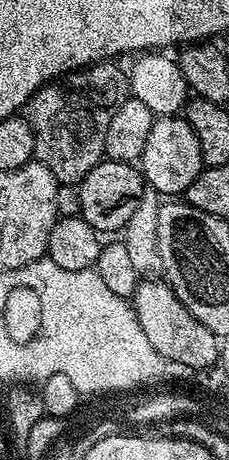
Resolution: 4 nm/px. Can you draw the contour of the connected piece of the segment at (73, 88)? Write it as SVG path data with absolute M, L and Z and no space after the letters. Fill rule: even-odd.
M102 62L67 72L42 86L25 103L23 115L35 138L36 163L47 166L58 184L80 185L81 179L105 156L107 126L130 95L126 73L113 64L116 63Z

